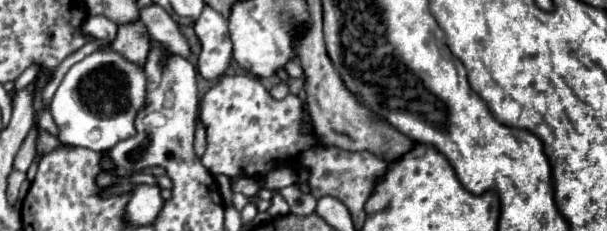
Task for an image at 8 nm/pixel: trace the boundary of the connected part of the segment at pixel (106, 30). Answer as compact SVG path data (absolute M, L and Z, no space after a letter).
M88 17L86 19L86 23L84 23L84 27L82 27L82 31L84 33L88 33L88 35L92 35L92 37L96 37L96 39L100 39L100 41L114 41L114 37L116 37L116 33L118 33L118 25L116 23L112 23L110 19L106 19L106 17Z

